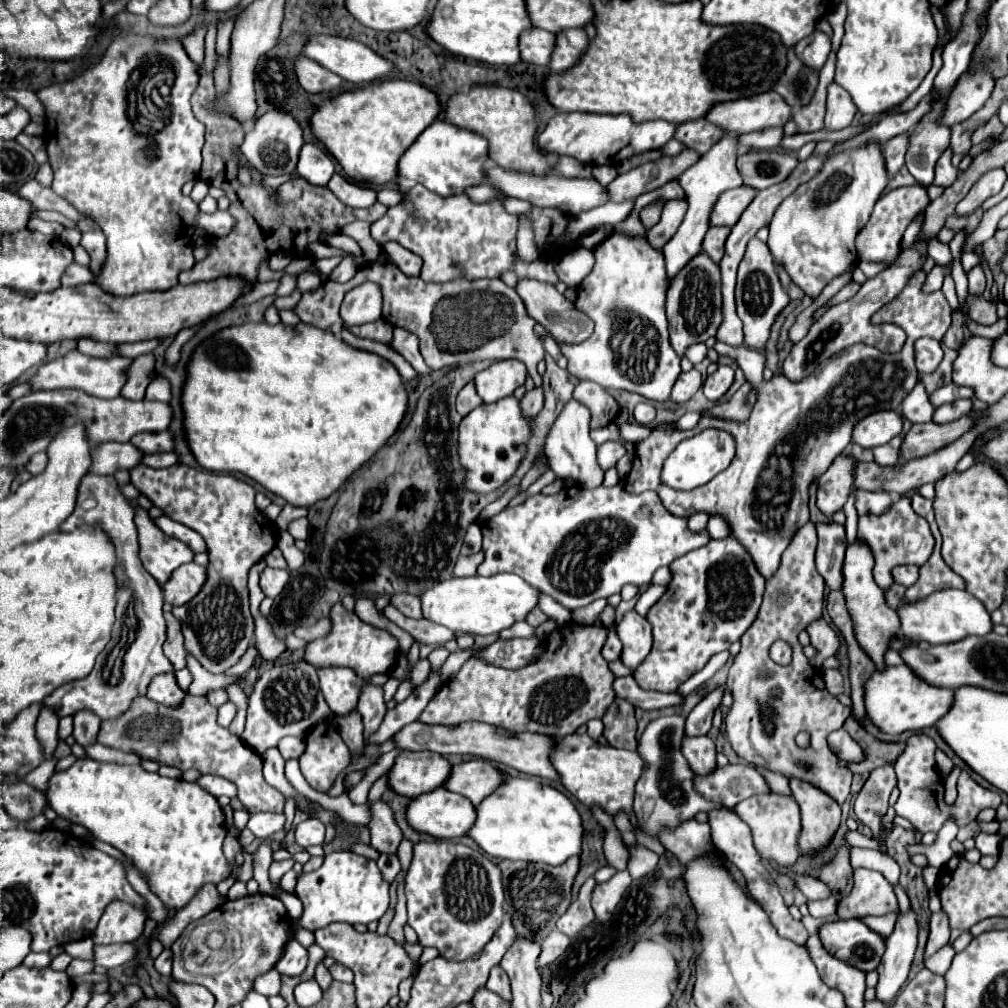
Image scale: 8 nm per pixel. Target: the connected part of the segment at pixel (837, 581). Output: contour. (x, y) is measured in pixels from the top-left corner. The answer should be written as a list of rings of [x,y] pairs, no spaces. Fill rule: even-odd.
[[[816,523],[818,531],[818,551],[816,569],[824,577],[830,589],[840,589],[842,585],[842,561],[846,551],[846,533],[840,523]]]

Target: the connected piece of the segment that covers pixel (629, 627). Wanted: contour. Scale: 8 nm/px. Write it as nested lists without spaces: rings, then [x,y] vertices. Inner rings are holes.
[[[628,611],[624,615],[624,619],[616,625],[618,637],[624,645],[620,661],[628,667],[628,669],[636,669],[640,665],[640,661],[646,659],[646,655],[652,649],[652,629],[650,623],[646,621],[646,617],[638,615],[636,611]]]

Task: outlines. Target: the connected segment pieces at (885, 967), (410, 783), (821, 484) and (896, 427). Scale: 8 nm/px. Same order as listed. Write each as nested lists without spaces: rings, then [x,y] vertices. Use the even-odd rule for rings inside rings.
[[[910,911],[910,913],[900,913],[900,917],[898,917],[898,921],[896,921],[894,933],[886,939],[886,953],[882,955],[882,961],[880,961],[880,967],[878,967],[880,981],[878,981],[878,985],[876,985],[876,999],[878,999],[880,1003],[888,1005],[888,1003],[898,995],[900,987],[906,983],[910,965],[912,965],[912,959],[914,959],[916,945],[918,945],[918,923],[916,923],[916,915],[914,915],[914,911]]]
[[[404,751],[396,757],[388,779],[390,787],[398,795],[418,797],[426,791],[434,791],[444,785],[444,779],[452,773],[452,765],[432,751]]]
[[[838,455],[824,475],[818,479],[818,509],[830,517],[844,507],[852,489],[852,469],[856,459]]]
[[[876,411],[856,423],[852,431],[852,441],[864,449],[888,443],[892,437],[900,435],[902,419],[896,411]]]

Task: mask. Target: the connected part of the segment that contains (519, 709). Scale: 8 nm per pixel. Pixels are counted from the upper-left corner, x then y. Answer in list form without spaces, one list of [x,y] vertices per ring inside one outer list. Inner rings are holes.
[[[570,623],[548,635],[542,657],[528,667],[508,671],[472,657],[462,665],[460,673],[454,679],[446,681],[440,687],[440,691],[434,695],[434,699],[420,715],[420,721],[428,725],[444,725],[444,727],[458,727],[460,723],[466,723],[466,721],[482,721],[516,733],[530,731],[530,733],[542,733],[550,737],[572,735],[582,723],[588,723],[590,719],[602,719],[604,711],[616,699],[612,689],[612,681],[614,681],[612,671],[608,669],[608,661],[604,661],[604,657],[600,655],[604,641],[606,641],[604,627],[576,627],[574,623]]]

